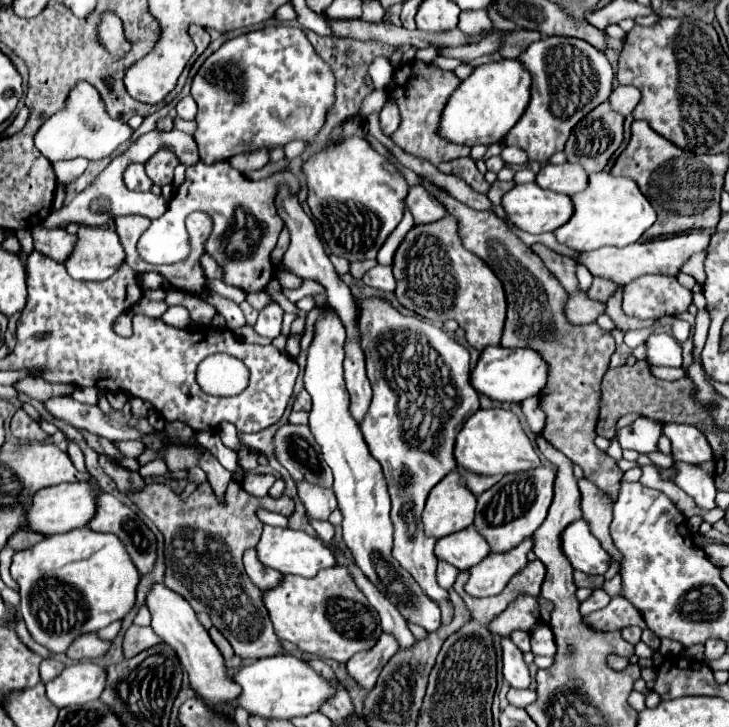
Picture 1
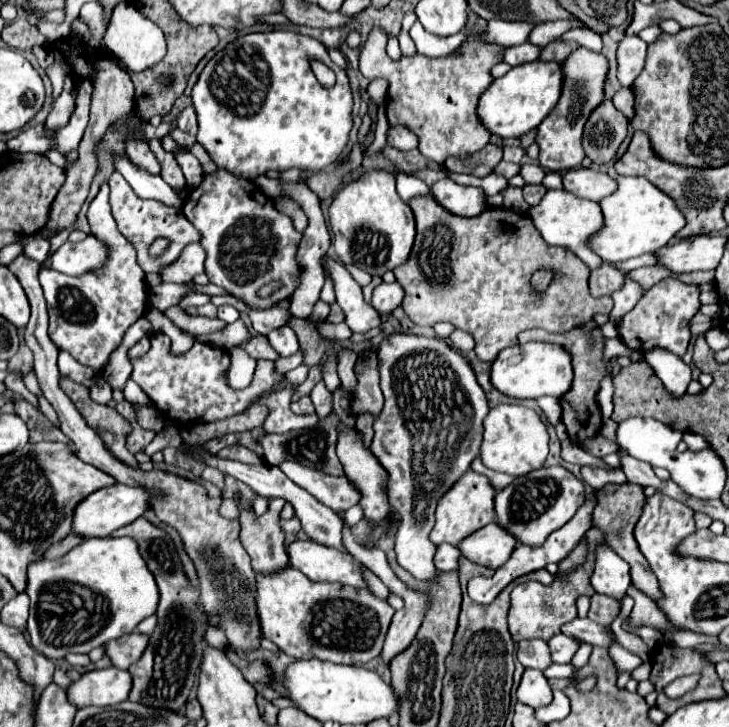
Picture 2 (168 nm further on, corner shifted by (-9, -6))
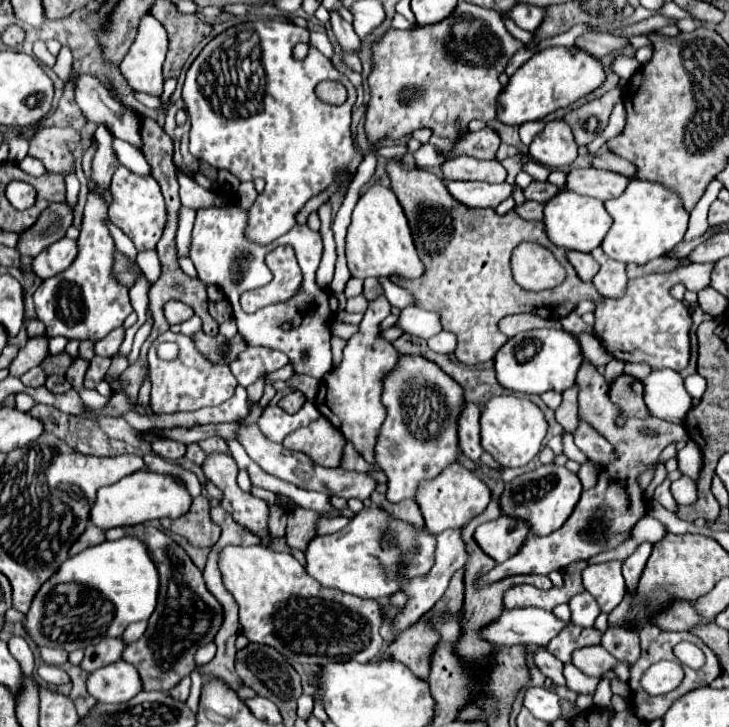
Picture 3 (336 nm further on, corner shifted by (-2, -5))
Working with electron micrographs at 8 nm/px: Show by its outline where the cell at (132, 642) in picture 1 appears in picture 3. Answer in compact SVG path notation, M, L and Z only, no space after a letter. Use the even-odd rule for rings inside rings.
M120 637L118 639L104 639L102 643L98 643L94 647L86 647L82 669L92 673L104 665L110 665L122 657L124 649L126 649L126 643Z

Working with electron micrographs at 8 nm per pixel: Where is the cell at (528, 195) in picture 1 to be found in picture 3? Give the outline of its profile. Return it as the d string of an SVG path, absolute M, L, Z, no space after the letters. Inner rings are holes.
M558 191L546 205L544 205L544 227L548 239L556 247L564 247L568 251L580 251L580 253L590 253L596 249L604 235L612 227L612 217L604 209L602 201L592 199L592 197L582 197L570 191Z

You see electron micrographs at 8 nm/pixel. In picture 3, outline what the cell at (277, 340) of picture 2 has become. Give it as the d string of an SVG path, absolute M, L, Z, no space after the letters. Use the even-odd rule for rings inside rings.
M248 347L230 363L230 369L242 387L254 383L262 373L272 373L288 363L282 351L272 351L268 347Z

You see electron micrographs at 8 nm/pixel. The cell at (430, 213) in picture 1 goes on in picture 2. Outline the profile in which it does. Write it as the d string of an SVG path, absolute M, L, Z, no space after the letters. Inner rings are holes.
M443 178L433 184L433 196L443 208L457 216L477 216L487 208L487 194L475 186L461 186L451 178Z

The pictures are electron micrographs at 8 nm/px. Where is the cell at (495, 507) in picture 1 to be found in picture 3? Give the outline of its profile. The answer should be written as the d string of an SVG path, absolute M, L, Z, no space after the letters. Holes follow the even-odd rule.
M550 463L508 481L504 485L504 493L500 495L500 507L502 507L502 515L530 523L530 533L550 535L552 531L562 527L564 521L570 517L572 509L580 499L580 493L582 493L580 479L574 473L570 473L566 467L558 467Z

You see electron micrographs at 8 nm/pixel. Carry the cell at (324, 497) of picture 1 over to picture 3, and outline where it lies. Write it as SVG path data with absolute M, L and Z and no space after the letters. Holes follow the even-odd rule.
M242 425L240 427L242 431L238 431L238 441L244 445L246 453L250 455L252 461L256 461L266 473L270 475L276 475L278 479L282 481L288 481L288 483L294 483L296 487L300 489L308 489L308 491L320 491L320 493L326 493L326 495L338 495L342 499L368 499L370 493L374 491L376 487L376 481L366 475L366 473L356 473L356 471L344 471L340 467L334 467L334 469L328 469L328 467L318 467L318 463L314 463L308 455L302 455L302 451L286 451L286 447L266 439L258 425Z

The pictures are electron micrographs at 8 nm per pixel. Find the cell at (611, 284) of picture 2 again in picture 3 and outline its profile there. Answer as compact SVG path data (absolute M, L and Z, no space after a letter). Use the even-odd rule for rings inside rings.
M568 251L568 261L572 263L572 267L576 269L578 277L586 283L590 283L594 279L594 275L598 273L598 261L590 255L590 253L578 253L578 251Z

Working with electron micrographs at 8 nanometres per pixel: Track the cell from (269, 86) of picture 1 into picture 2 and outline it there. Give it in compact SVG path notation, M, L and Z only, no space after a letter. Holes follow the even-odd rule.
M291 30L255 32L229 42L203 68L197 84L191 90L191 100L199 120L197 142L209 152L211 160L219 168L225 168L243 180L255 180L271 170L323 170L339 160L353 128L353 94L347 72L331 62L325 46L319 40ZM311 58L317 58L335 70L337 82L333 88L323 88L317 82L313 70L309 68Z

